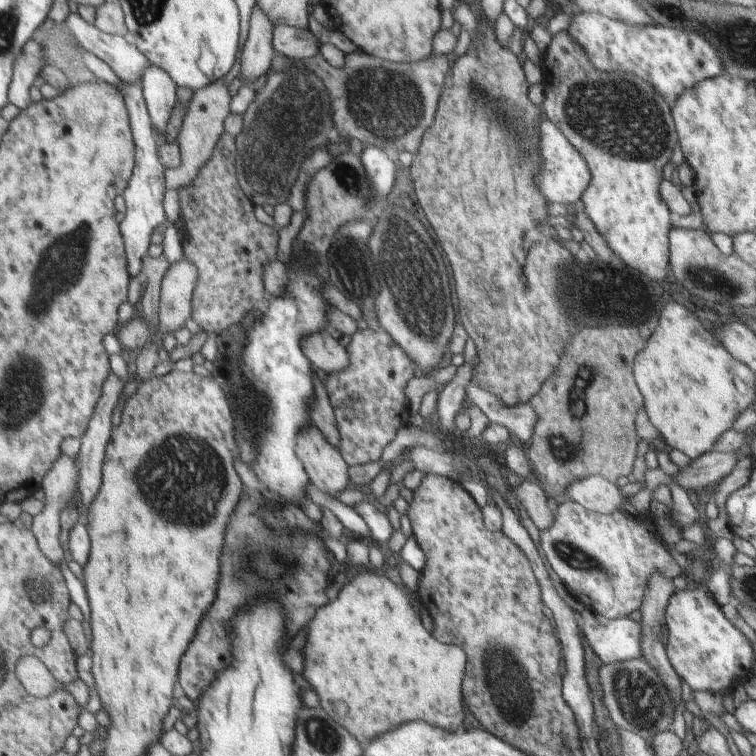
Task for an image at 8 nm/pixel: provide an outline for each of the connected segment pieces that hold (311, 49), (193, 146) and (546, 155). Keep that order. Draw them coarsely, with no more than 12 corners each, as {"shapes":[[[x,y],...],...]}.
{"shapes":[[[273,27],[275,55],[293,60],[317,53],[318,40],[307,28]],[[225,78],[192,92],[165,191],[191,184],[229,112]],[[545,119],[535,186],[549,202],[579,200],[590,174],[581,155]]]}

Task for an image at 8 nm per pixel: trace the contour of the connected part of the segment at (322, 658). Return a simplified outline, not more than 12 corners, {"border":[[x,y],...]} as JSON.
{"border":[[359,570],[307,626],[303,676],[357,742],[455,730],[465,654],[416,591]]}

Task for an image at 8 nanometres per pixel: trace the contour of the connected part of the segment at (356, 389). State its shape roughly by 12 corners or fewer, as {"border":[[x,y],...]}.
{"border":[[355,330],[325,390],[347,466],[375,462],[408,423],[413,362]]}

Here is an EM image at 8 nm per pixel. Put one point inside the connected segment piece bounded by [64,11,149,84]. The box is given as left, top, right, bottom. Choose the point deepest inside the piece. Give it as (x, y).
(120, 55)

